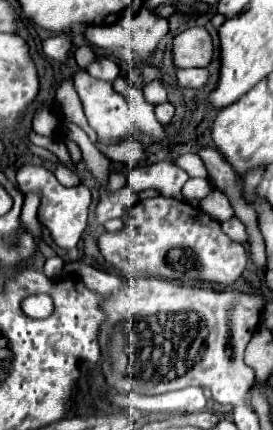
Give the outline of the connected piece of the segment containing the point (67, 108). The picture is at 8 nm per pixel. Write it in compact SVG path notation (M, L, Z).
M70 80L64 82L64 84L58 88L58 92L56 92L56 102L58 102L58 106L60 106L64 118L70 120L70 122L74 122L74 124L78 124L82 130L86 130L86 132L90 134L92 142L94 142L94 140L96 140L96 134L88 128L86 116L84 116L84 112L82 112L80 98L78 98L78 94L76 94L76 90L74 90L74 84L72 84Z

